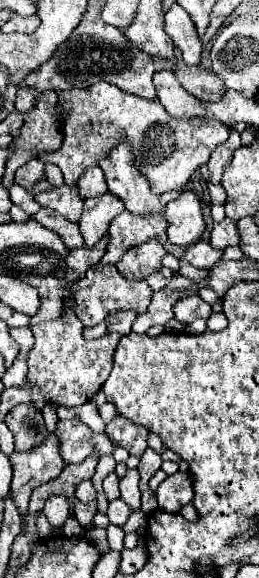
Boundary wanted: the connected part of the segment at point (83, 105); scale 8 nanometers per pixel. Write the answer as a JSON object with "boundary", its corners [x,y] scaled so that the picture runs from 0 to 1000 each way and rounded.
{"boundary":[[[375,142],[328,156],[220,159],[228,180],[259,194],[243,218],[243,253],[212,263],[143,263],[158,280],[220,284],[251,304],[259,322],[297,322],[305,308],[344,287],[375,287],[467,246],[498,246],[521,266],[529,294],[575,311],[583,332],[622,339],[660,329],[699,329],[737,301],[799,280],[838,249],[884,239],[884,221],[846,208],[660,204],[614,173],[560,173],[467,159],[452,149]]]}

